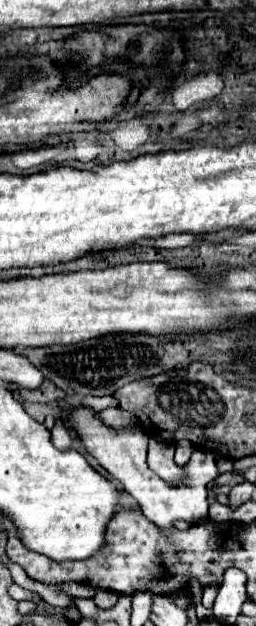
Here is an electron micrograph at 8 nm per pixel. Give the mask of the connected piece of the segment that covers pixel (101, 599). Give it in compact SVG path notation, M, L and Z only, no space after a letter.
M97 590L97 594L95 594L95 598L93 598L93 602L97 604L97 608L99 610L109 610L109 608L113 608L115 606L115 602L117 602L117 594L115 592L103 592L103 590Z

